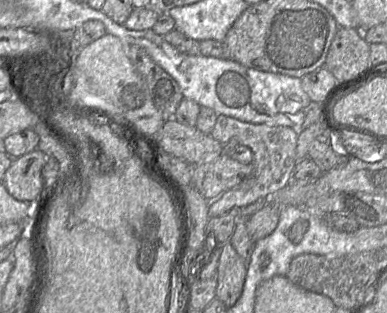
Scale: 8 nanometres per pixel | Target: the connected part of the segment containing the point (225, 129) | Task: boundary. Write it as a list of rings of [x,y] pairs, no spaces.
[[[218,115],[215,126],[210,134],[215,140],[225,145],[230,139],[236,139],[240,145],[250,148],[253,152],[253,173],[239,185],[222,193],[215,200],[208,200],[209,219],[228,213],[233,208],[246,207],[256,201],[265,201],[272,194],[287,186],[297,164],[296,146],[297,130],[287,126],[271,126],[253,124],[236,118]]]

